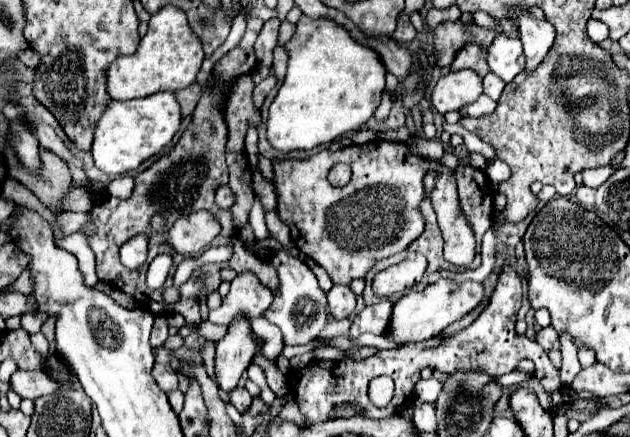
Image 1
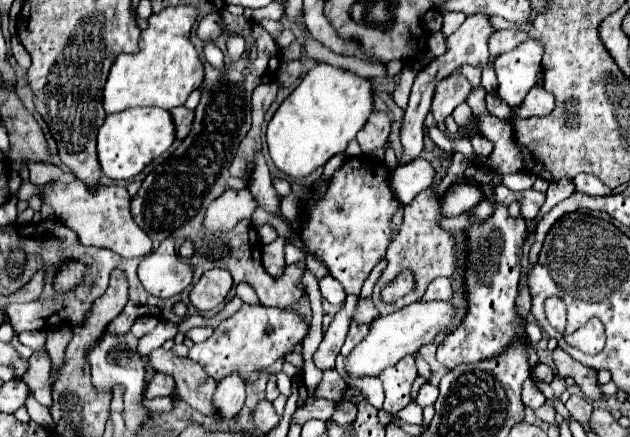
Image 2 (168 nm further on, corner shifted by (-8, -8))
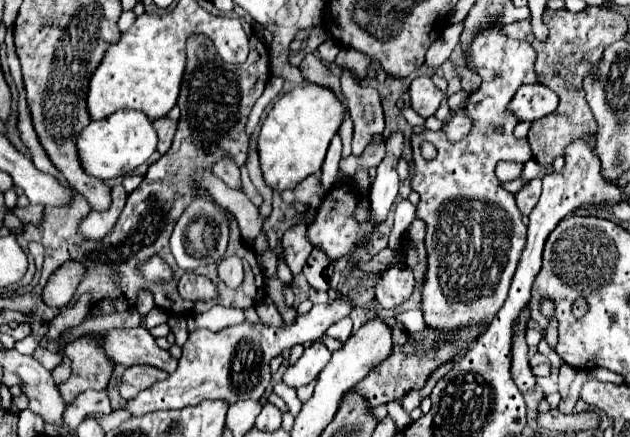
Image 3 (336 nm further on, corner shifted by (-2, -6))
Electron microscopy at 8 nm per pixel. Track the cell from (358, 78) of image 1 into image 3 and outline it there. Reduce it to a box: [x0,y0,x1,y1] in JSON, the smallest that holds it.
[259,82,345,190]

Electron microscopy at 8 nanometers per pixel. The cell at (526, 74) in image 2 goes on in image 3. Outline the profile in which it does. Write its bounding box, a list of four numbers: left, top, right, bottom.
[411,26,539,332]

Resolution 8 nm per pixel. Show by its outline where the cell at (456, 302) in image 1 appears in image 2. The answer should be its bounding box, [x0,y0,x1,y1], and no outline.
[345,302,453,378]

